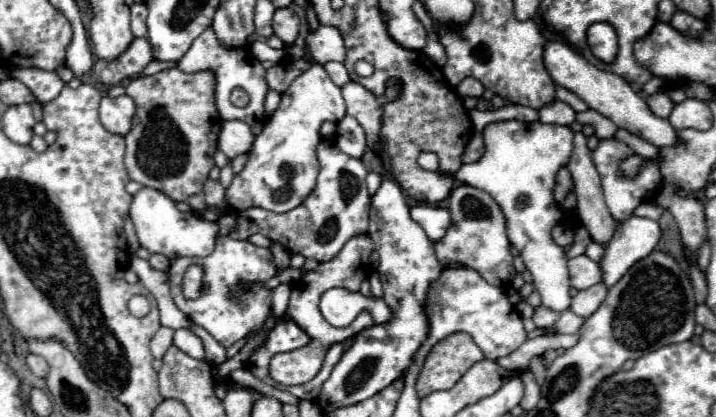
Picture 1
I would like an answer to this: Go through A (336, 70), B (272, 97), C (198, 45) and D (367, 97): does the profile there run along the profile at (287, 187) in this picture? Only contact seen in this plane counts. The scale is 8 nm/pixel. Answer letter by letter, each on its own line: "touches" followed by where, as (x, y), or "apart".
A: touches (330, 77)
B: touches (278, 106)
C: touches (263, 126)
D: touches (343, 99)

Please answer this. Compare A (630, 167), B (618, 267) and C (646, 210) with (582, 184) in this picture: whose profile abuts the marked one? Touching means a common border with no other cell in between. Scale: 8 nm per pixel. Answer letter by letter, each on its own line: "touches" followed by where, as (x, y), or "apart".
A: apart
B: touches (612, 235)
C: apart

